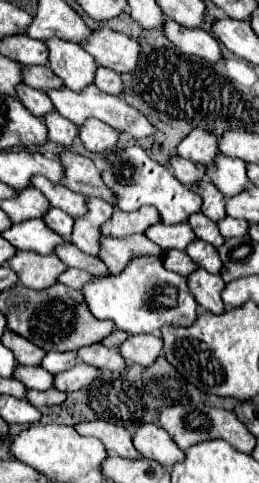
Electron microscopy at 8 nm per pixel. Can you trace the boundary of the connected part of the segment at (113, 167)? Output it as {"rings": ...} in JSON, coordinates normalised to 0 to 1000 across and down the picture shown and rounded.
{"rings":[[[537,300],[429,308],[405,317],[405,350],[390,354],[398,379],[444,400],[444,429],[467,437],[529,437],[552,424],[591,424],[614,437],[622,458],[645,466],[707,462],[730,445],[776,437],[768,404],[753,404],[722,383],[691,379],[645,346],[591,333]]]}

